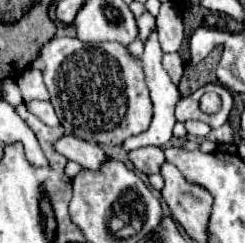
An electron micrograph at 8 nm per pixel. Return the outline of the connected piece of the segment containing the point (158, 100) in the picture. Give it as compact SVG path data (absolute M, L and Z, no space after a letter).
M153 30L149 34L149 38L145 40L145 52L141 56L143 60L143 70L147 74L147 86L149 86L149 92L151 92L151 100L153 100L153 122L151 122L151 128L143 134L137 134L137 136L131 136L123 142L123 148L129 152L129 150L135 150L135 148L141 148L141 146L165 146L169 140L171 140L171 132L173 132L173 126L175 126L175 104L179 102L181 94L179 94L179 86L171 82L167 70L163 68L161 60L163 60L163 50L159 46L159 38L157 38L157 30Z

